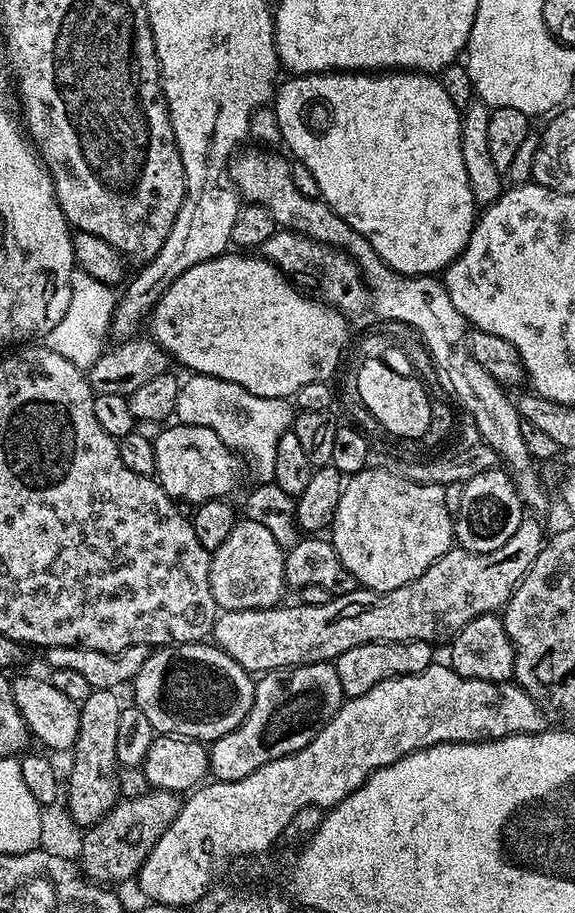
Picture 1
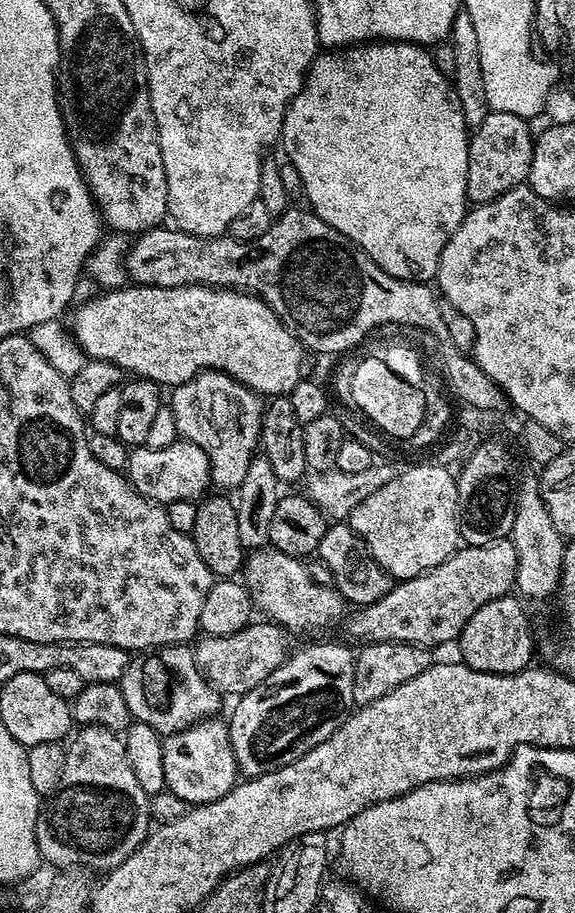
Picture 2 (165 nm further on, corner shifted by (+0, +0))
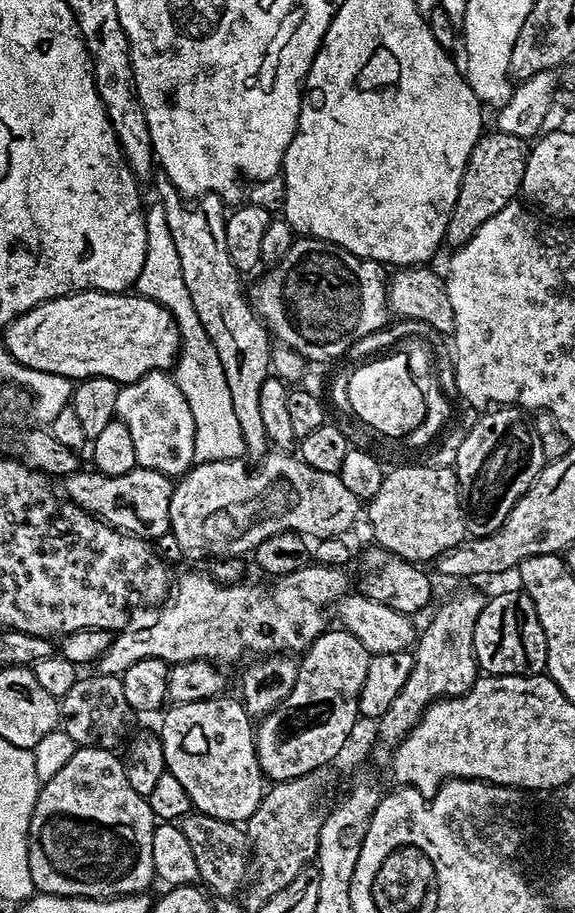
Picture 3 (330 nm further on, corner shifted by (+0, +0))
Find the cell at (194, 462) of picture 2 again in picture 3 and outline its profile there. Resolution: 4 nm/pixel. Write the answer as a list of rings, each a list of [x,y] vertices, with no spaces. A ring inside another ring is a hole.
[[[137,466],[117,476],[107,476],[95,470],[81,470],[67,477],[63,484],[65,494],[76,503],[73,505],[77,509],[99,518],[109,528],[139,536],[149,542],[156,542],[159,536],[169,535],[168,511],[174,484],[169,476],[158,470]]]

